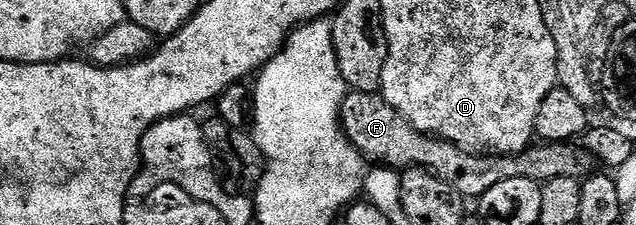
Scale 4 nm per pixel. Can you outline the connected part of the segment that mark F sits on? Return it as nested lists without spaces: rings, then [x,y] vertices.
[[[349,93],[344,100],[344,107],[340,109],[340,125],[344,128],[345,136],[352,141],[352,146],[358,148],[365,159],[399,172],[413,168],[426,170],[453,186],[465,200],[479,200],[486,192],[490,192],[490,188],[494,188],[494,184],[502,184],[502,180],[525,178],[543,184],[555,178],[583,180],[591,178],[594,173],[592,154],[583,145],[572,142],[544,142],[533,144],[520,154],[492,152],[485,156],[456,146],[445,138],[423,134],[384,99],[383,93]]]

